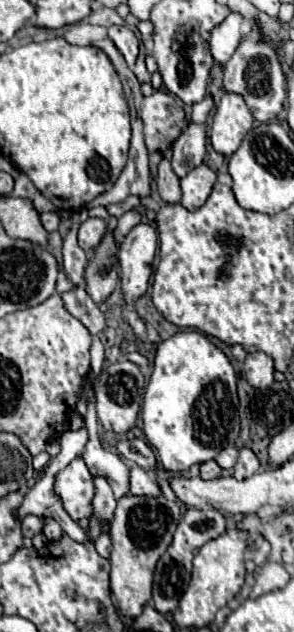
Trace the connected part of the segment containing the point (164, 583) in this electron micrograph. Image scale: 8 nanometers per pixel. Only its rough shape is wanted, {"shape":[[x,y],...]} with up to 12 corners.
{"shape":[[189,508],[159,558],[153,602],[177,608],[191,580],[191,562],[229,518],[217,508]]}

